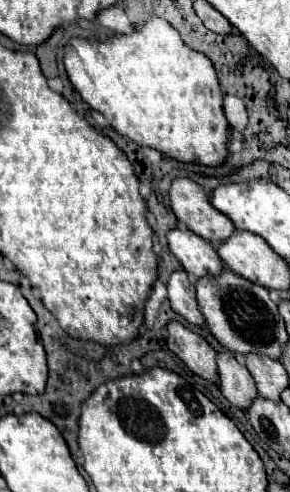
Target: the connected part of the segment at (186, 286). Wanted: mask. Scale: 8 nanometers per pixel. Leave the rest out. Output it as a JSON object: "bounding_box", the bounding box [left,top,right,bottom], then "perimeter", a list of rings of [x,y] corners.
{"bounding_box":[168,268,204,326],"perimeter":[[[178,268],[170,274],[168,278],[168,300],[172,304],[172,310],[176,314],[180,314],[182,318],[186,318],[190,324],[194,326],[204,326],[204,318],[198,312],[198,304],[194,298],[194,286],[188,280],[188,274]]]}

